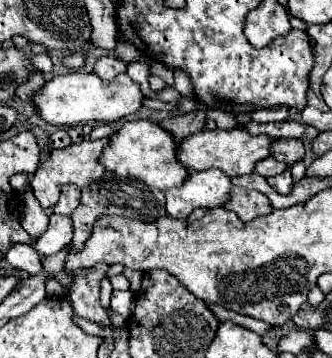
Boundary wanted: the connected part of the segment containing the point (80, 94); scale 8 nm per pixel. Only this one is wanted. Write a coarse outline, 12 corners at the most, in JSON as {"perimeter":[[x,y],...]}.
{"perimeter":[[127,74],[55,76],[33,96],[57,126],[111,124],[145,96]]}

